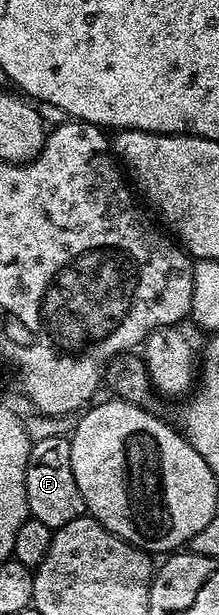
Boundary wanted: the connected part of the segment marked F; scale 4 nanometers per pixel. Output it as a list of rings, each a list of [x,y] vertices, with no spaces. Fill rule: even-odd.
[[[52,434],[49,438],[36,438],[28,453],[26,464],[26,500],[31,517],[42,520],[54,532],[61,530],[70,520],[85,513],[82,492],[74,484],[74,468],[70,468],[70,441]]]

